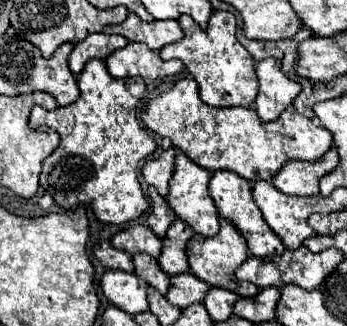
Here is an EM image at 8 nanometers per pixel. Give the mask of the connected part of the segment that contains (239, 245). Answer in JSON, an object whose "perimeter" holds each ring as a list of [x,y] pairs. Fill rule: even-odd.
{"perimeter":[[[228,220],[220,222],[220,232],[214,238],[202,238],[200,234],[194,234],[186,246],[186,256],[190,262],[192,274],[202,278],[210,286],[226,288],[230,292],[236,292],[242,298],[252,298],[258,294],[258,286],[254,286],[250,282],[236,280],[236,276],[234,276],[234,270],[248,258],[248,244],[246,244],[246,240],[242,240],[240,232]]]}

